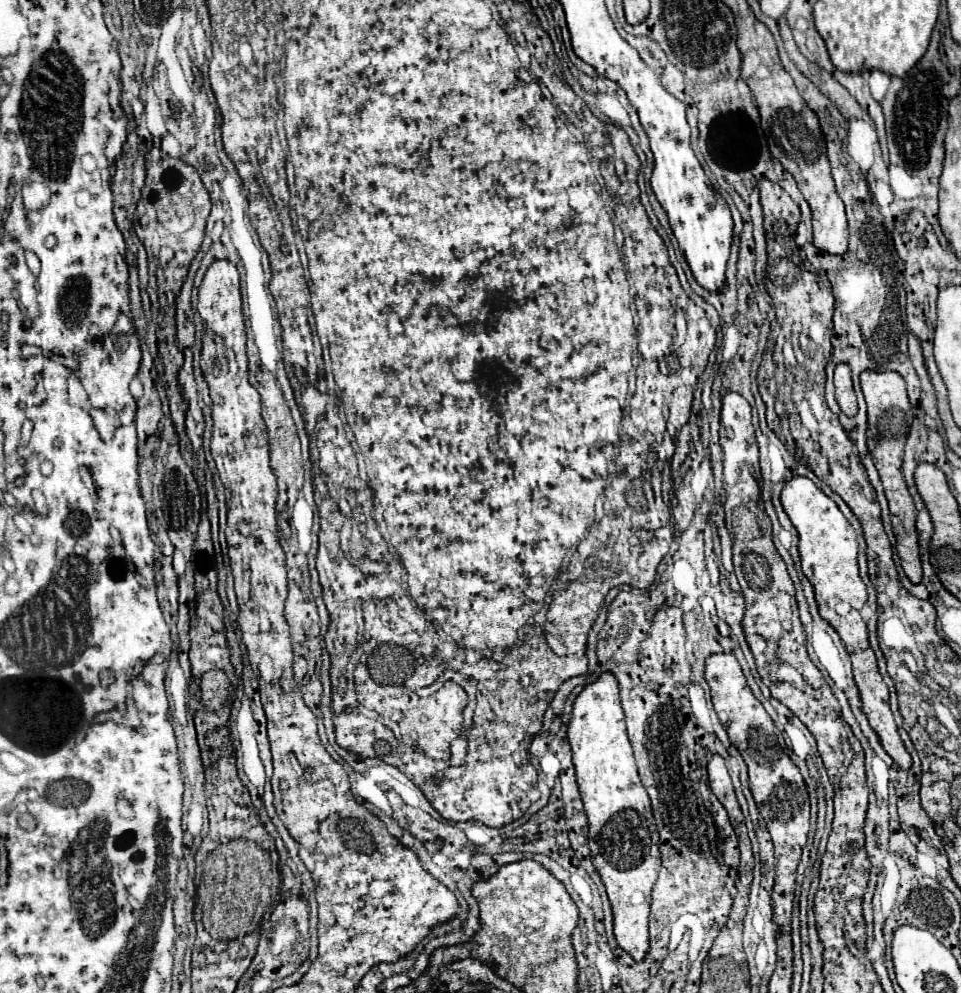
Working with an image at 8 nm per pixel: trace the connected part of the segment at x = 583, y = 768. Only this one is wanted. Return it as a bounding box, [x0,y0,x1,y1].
[567,673,661,961]

